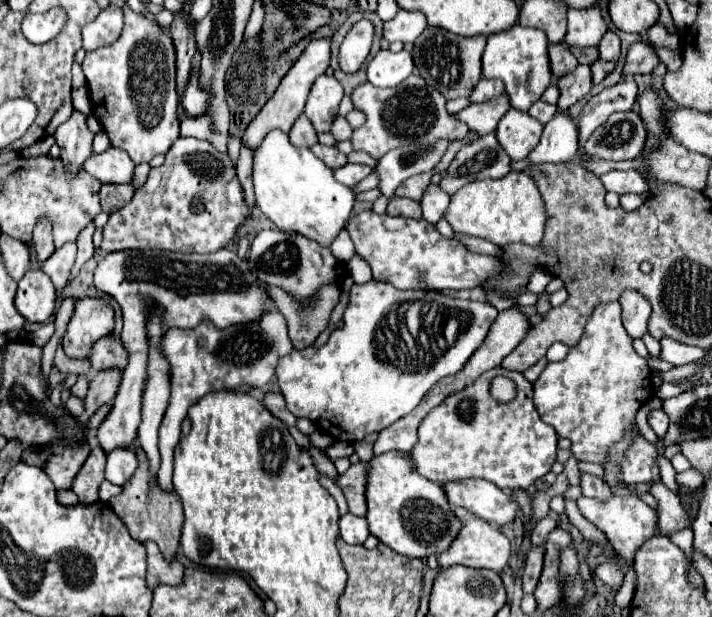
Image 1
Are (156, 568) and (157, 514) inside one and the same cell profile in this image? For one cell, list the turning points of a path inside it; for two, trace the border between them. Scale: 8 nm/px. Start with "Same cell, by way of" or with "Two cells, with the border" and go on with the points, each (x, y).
Two cells, with the border (145, 545), (147, 542), (154, 542), (163, 553), (167, 562), (171, 563), (176, 559)

